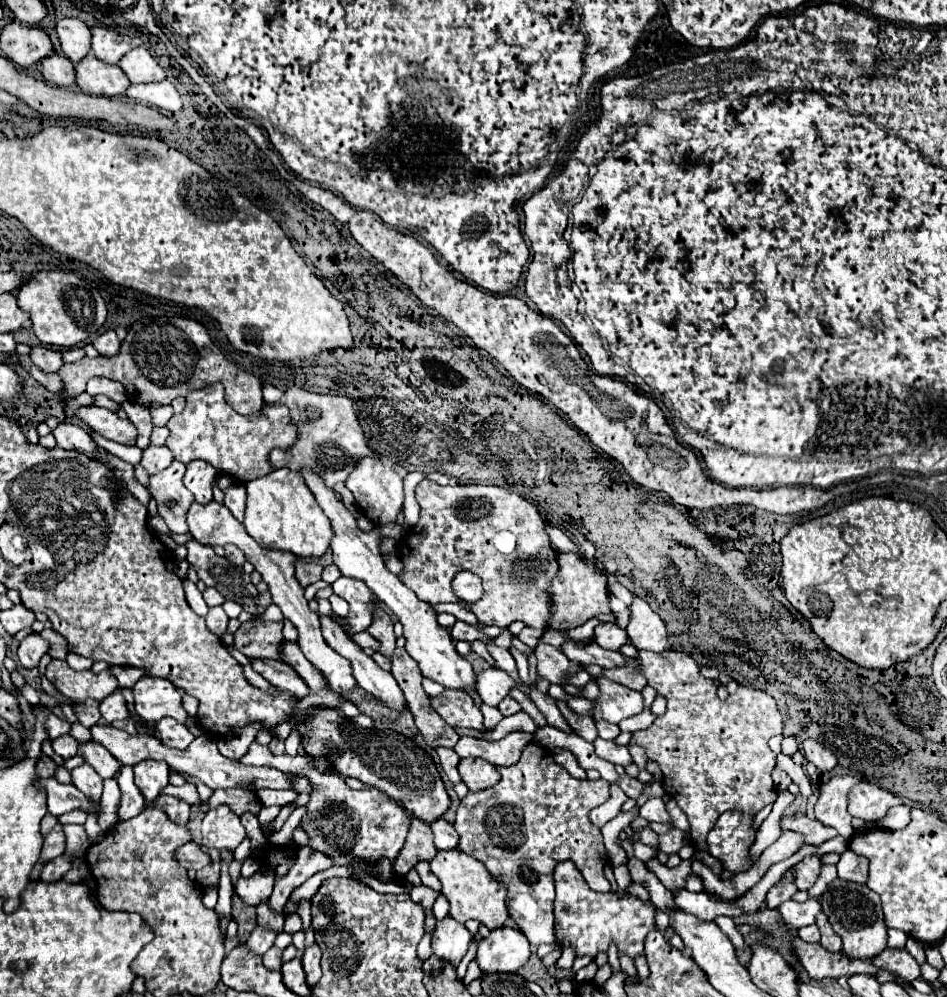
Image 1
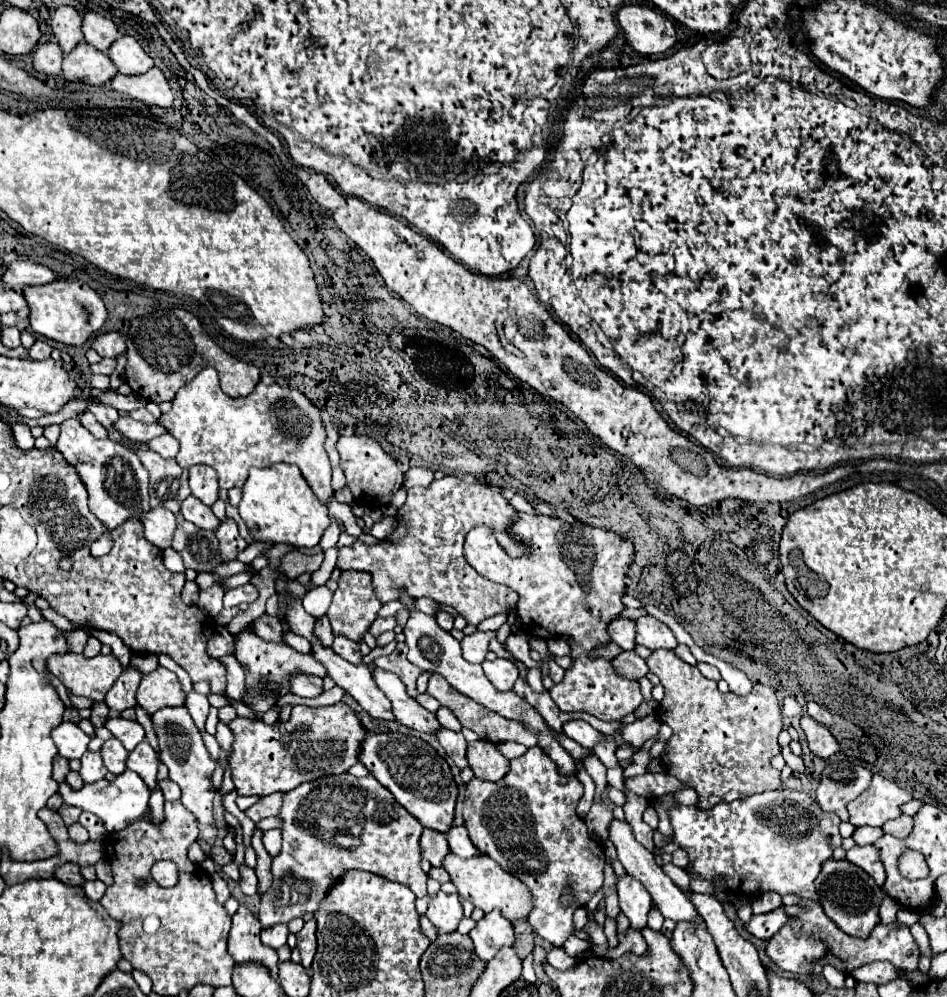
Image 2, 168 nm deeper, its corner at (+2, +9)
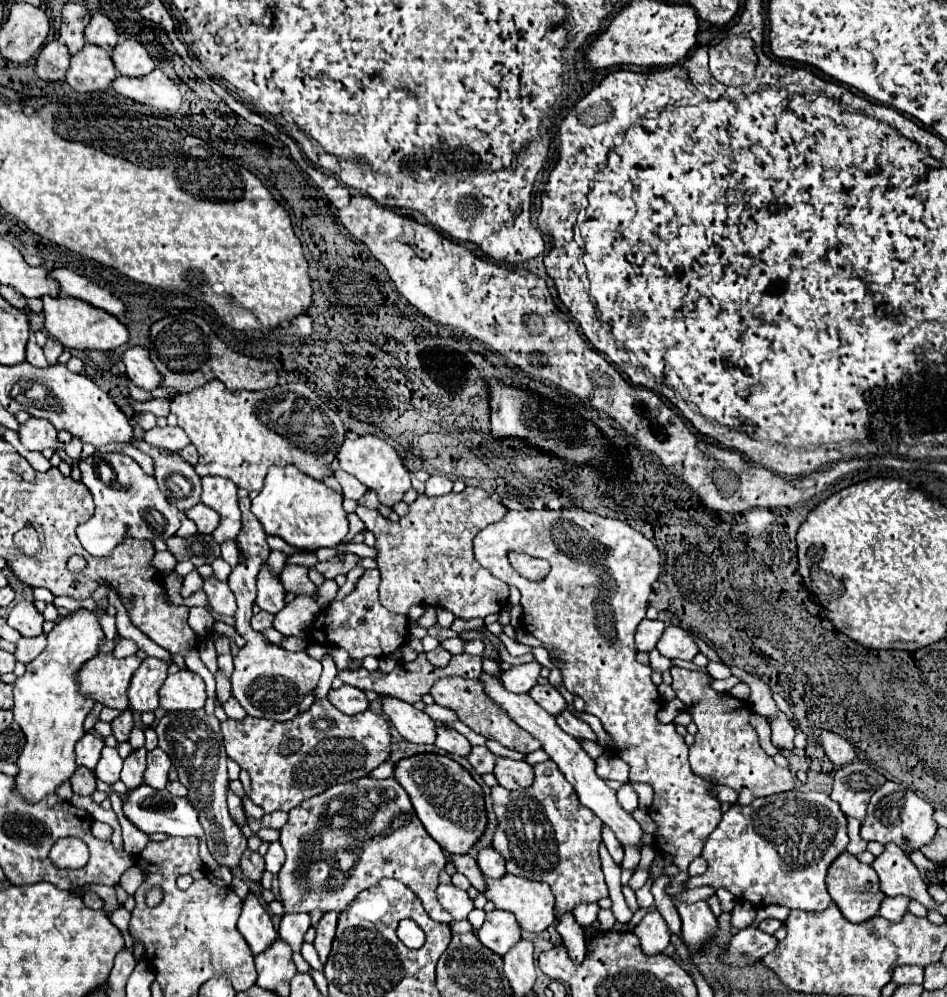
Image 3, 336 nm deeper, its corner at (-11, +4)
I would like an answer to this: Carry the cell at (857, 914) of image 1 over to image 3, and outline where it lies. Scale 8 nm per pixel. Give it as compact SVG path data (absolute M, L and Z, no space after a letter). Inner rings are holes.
M846 851L842 855L838 855L836 861L832 861L830 871L826 875L826 885L828 885L828 893L830 893L832 901L838 905L842 915L854 923L862 923L862 921L868 921L870 917L874 917L884 899L884 893L878 889L878 875L874 873L874 869L870 865L860 863L854 855L850 855Z

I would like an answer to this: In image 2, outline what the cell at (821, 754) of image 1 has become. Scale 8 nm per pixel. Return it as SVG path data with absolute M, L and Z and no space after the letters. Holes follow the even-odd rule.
M803 716L801 718L801 728L807 736L807 742L809 742L809 748L815 756L819 758L831 758L833 754L839 752L839 746L837 746L837 740L831 736L831 732L819 724L817 720L813 720L811 716Z

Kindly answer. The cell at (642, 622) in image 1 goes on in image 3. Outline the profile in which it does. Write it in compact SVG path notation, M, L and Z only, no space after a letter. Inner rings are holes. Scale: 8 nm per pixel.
M670 625L666 629L666 633L662 635L662 641L658 641L656 649L660 651L660 655L664 655L668 659L692 661L698 655L698 645L688 635L688 631L682 627L674 627L674 625Z

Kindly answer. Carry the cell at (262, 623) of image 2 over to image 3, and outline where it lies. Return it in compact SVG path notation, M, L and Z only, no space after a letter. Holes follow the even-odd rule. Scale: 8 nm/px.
M260 611L260 613L252 615L250 625L252 625L254 631L262 631L262 629L272 627L272 619L274 619L274 615L270 615L270 613L266 613L266 611Z

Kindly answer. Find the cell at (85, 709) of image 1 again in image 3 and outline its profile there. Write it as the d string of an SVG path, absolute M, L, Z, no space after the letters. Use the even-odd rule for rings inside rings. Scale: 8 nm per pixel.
M130 709L122 711L122 715L116 717L116 719L112 721L114 737L116 737L120 743L122 743L122 741L128 741L132 727L134 727L134 721L132 721L132 713L130 713Z

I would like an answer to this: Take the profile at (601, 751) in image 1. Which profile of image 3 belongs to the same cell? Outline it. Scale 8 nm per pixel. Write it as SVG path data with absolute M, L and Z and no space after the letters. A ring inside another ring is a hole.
M568 709L556 715L556 723L560 725L562 731L570 733L570 735L576 737L576 739L590 739L590 741L596 741L596 735L594 735L594 731L590 729L590 725L584 723L582 719L578 719L576 715L572 715Z

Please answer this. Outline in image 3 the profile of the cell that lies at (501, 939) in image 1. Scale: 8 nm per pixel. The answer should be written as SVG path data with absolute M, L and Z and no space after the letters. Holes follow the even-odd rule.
M500 909L488 913L484 925L478 931L478 939L484 947L502 957L514 945L514 941L520 941L520 925L516 923L514 913L506 913Z

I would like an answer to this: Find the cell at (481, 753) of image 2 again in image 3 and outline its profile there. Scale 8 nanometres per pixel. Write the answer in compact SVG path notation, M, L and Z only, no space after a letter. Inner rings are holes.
M496 759L494 775L506 789L526 789L534 783L534 771L526 761L514 761L514 759Z

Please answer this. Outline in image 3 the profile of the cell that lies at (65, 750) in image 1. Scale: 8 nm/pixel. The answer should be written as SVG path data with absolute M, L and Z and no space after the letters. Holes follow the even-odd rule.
M86 733L76 745L76 765L96 769L104 741L92 733Z

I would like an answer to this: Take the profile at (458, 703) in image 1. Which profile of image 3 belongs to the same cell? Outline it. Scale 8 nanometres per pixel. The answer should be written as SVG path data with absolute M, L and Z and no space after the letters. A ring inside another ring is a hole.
M442 677L442 679L438 679L438 681L432 685L430 695L434 697L434 703L436 703L436 705L442 705L442 707L452 709L462 723L466 723L474 733L484 735L486 739L496 739L496 741L502 743L504 747L514 749L514 751L520 751L520 753L532 753L532 751L542 749L542 743L540 743L538 739L534 739L530 733L526 733L522 727L518 727L518 725L508 717L508 713L506 713L498 703L494 703L494 701L486 695L484 685L482 685L480 679Z

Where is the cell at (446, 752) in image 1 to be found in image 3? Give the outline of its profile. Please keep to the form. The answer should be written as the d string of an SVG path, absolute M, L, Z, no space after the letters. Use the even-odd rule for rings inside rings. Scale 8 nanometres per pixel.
M484 745L482 747L472 747L472 753L470 753L468 761L478 775L484 775L484 773L492 773L492 769L496 765L496 755L492 751L488 751Z

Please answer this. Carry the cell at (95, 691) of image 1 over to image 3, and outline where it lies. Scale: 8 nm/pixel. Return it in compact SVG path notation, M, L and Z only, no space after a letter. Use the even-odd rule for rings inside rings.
M100 653L82 665L78 673L80 691L104 707L124 711L130 705L128 685L140 663L142 661L136 655L116 659L112 653Z

